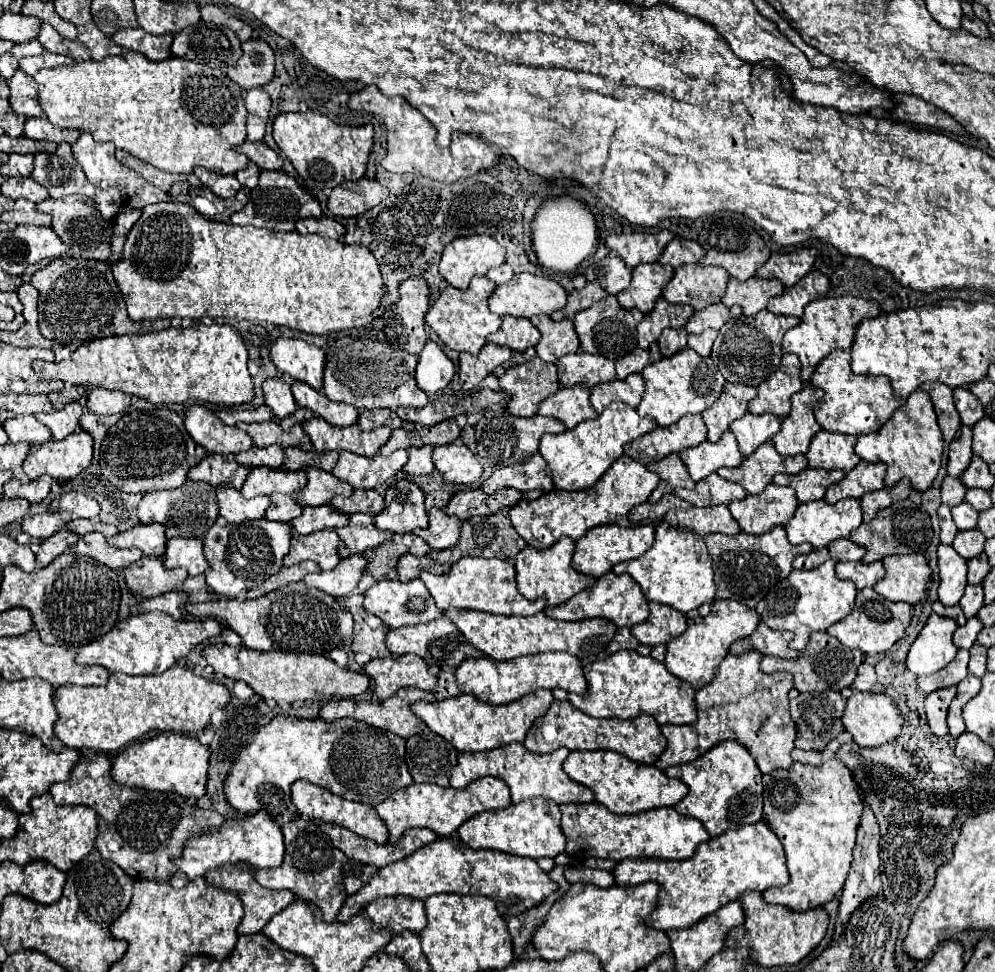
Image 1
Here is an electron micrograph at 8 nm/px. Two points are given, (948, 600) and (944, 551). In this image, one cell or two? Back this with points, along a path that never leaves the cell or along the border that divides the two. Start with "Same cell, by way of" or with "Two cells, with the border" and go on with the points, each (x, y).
Same cell, by way of (946, 576)

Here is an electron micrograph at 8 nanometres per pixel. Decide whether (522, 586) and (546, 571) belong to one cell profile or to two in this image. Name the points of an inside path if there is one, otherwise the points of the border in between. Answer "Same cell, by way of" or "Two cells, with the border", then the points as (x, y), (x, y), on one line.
Same cell, by way of (523, 582)

